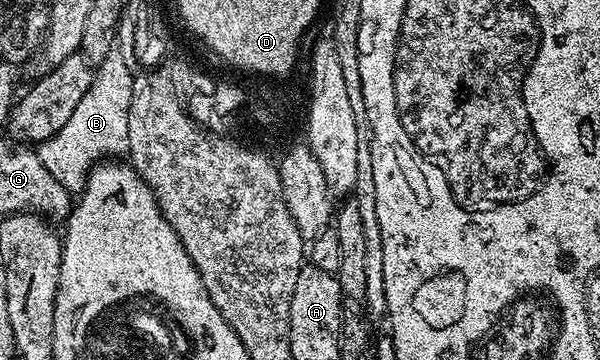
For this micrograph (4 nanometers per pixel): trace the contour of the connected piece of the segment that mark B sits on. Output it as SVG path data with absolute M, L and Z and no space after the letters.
M115 41L104 60L97 63L93 83L80 103L76 104L71 119L37 147L36 153L41 163L72 192L83 189L87 175L100 161L118 158L128 152L128 110L131 107L134 83L134 72L128 64L129 59Z

